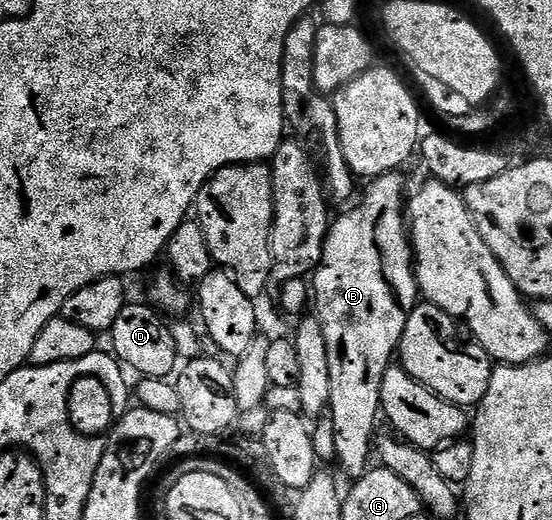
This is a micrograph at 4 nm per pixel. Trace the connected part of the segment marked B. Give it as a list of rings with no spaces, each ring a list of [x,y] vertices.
[[[398,172],[393,174],[381,174],[379,178],[371,178],[365,183],[366,191],[363,192],[362,199],[360,199],[360,194],[357,201],[349,207],[351,210],[348,211],[347,214],[342,214],[339,218],[337,215],[337,217],[331,221],[330,230],[326,234],[322,263],[318,265],[317,270],[315,270],[312,275],[312,310],[320,320],[320,328],[324,328],[324,344],[328,348],[328,380],[332,380],[328,417],[330,425],[334,427],[335,452],[337,454],[336,462],[337,465],[342,465],[343,472],[350,477],[350,480],[361,478],[367,470],[371,469],[372,447],[376,442],[376,429],[374,430],[374,425],[377,424],[378,418],[380,422],[380,411],[382,409],[384,372],[388,372],[392,363],[395,361],[398,346],[404,336],[404,324],[408,324],[408,316],[420,302],[418,278],[414,274],[414,252],[408,233],[408,189],[406,190],[406,182],[401,178],[402,176],[403,175]]]

